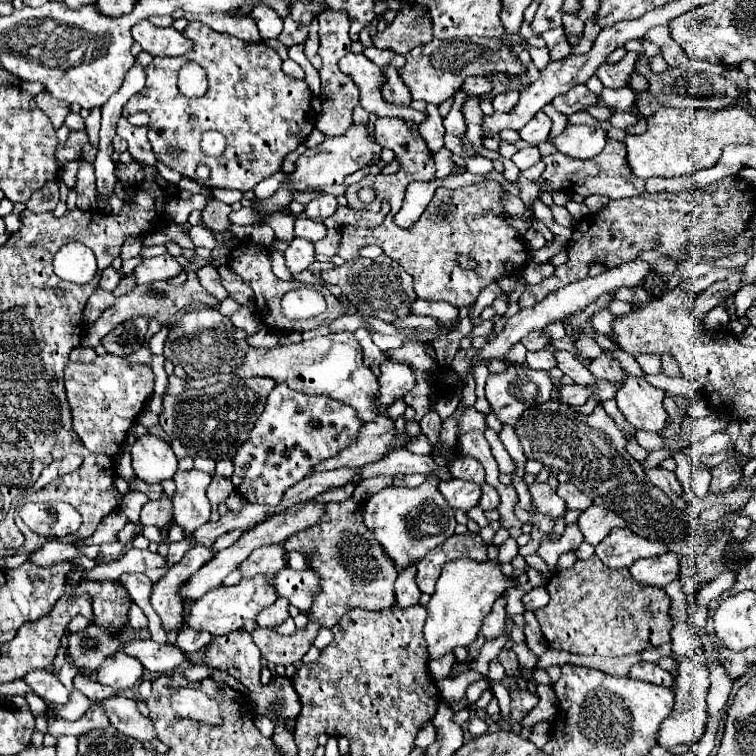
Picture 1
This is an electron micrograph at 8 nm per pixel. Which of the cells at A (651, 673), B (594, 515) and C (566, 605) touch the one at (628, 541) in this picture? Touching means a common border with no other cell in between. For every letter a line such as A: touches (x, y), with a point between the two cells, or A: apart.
A: apart
B: touches (609, 533)
C: touches (607, 566)

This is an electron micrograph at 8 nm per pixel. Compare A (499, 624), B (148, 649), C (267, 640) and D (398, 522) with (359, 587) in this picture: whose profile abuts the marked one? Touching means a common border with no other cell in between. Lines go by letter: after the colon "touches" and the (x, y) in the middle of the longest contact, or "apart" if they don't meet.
A: apart
B: apart
C: touches (315, 621)
D: touches (377, 539)

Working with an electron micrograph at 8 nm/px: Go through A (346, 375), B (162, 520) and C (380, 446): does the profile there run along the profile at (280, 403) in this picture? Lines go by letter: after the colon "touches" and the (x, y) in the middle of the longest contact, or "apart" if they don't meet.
A: touches (323, 395)
B: apart
C: touches (339, 450)

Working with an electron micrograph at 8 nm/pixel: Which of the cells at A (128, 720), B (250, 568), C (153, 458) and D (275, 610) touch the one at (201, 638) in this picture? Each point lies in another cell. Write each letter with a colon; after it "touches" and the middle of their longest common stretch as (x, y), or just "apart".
A: apart
B: apart
C: apart
D: apart

